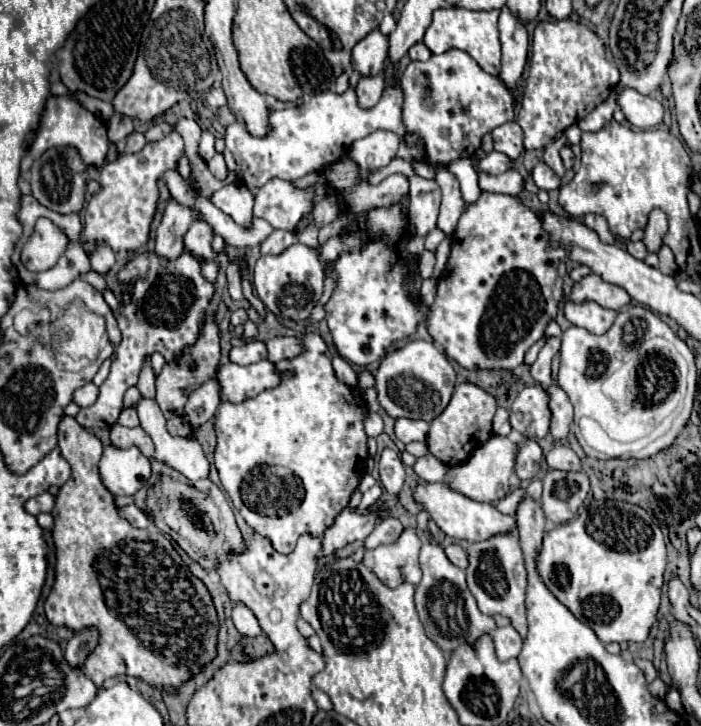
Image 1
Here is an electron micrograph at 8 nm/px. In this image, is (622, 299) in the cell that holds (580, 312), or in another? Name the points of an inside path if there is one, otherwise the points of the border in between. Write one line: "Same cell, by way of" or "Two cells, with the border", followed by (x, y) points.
Two cells, with the border (568, 297), (571, 301), (575, 301), (575, 303), (595, 301), (601, 307), (617, 312)

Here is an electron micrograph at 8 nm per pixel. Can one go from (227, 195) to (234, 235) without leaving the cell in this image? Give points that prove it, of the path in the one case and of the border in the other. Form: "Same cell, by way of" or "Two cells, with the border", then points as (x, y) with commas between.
Two cells, with the border (209, 198), (209, 201), (217, 209), (232, 217), (235, 223), (238, 223), (241, 227), (251, 228), (253, 217)

